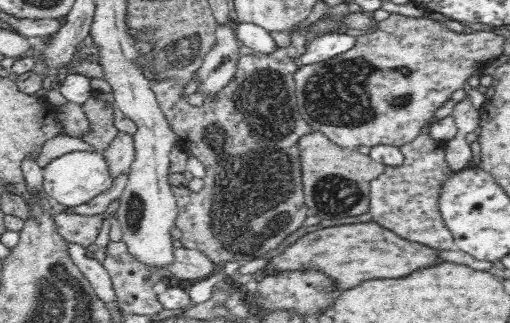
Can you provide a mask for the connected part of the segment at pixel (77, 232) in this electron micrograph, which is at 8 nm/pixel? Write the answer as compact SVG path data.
M62 213L54 216L58 233L66 242L91 246L99 234L103 220L98 216L81 216L79 214Z

